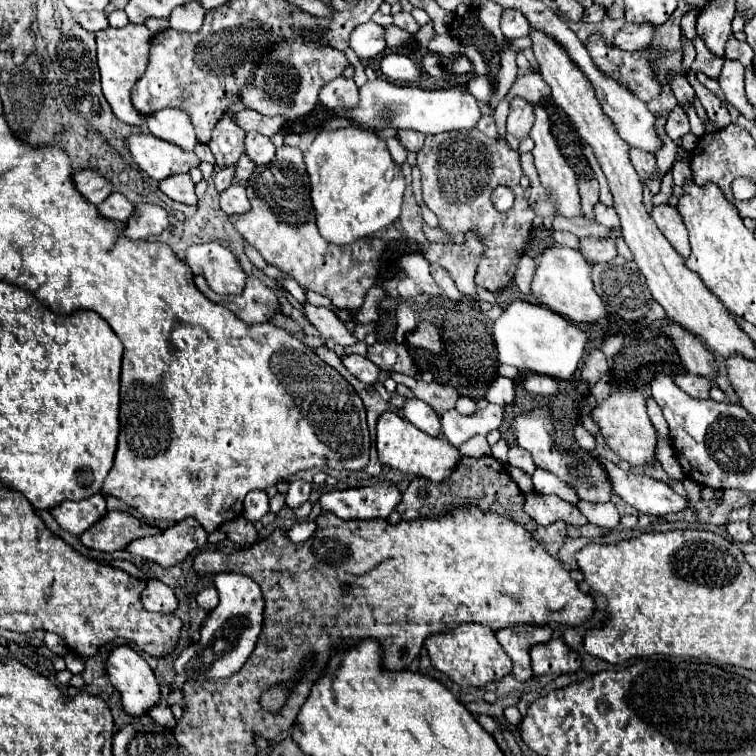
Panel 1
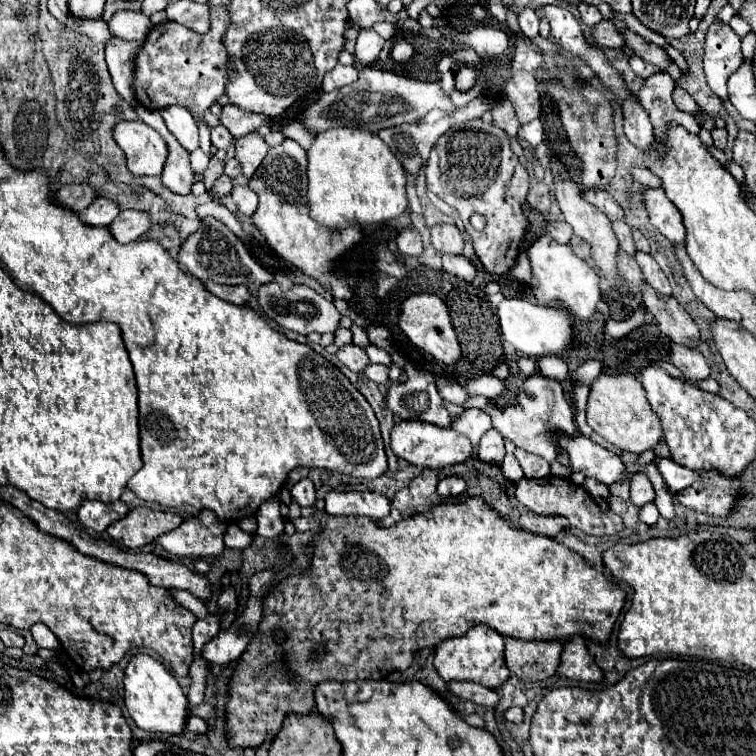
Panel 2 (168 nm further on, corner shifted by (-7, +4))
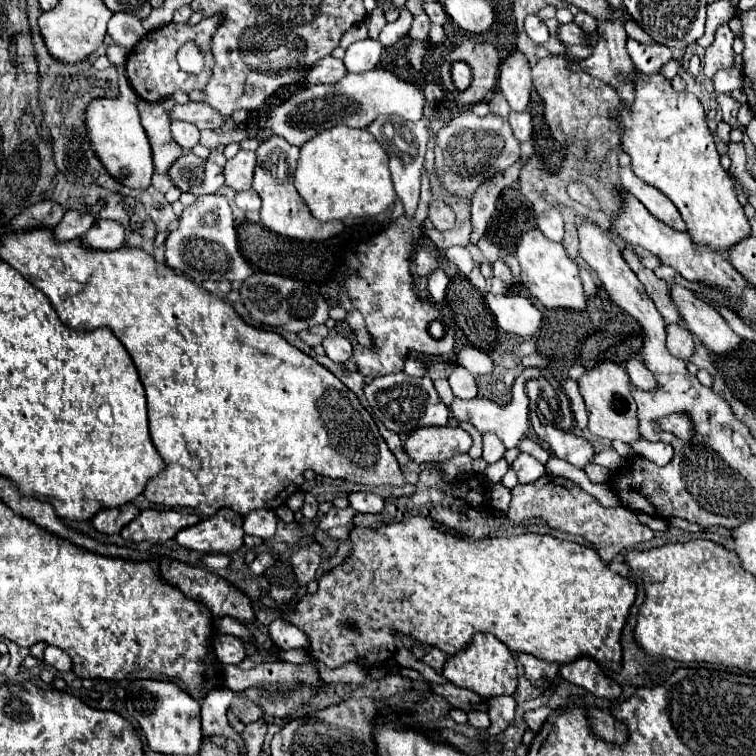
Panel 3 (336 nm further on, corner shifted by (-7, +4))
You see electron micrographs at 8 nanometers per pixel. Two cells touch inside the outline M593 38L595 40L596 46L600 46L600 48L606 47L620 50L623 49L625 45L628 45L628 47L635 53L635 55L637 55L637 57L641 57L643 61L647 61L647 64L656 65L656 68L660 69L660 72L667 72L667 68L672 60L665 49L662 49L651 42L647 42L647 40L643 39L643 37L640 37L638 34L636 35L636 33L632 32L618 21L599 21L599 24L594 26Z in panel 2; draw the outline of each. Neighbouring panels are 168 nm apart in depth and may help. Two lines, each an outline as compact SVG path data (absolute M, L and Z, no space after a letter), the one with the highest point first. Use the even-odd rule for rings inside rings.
M601 20L594 26L593 38L596 46L620 50L626 45L626 38L614 25L613 20Z
M614 21L614 25L619 28L620 33L623 33L626 38L626 45L647 64L656 65L660 72L667 72L667 68L671 63L671 57L667 54L665 49L654 45L651 42L640 37L638 34L629 30L621 22Z

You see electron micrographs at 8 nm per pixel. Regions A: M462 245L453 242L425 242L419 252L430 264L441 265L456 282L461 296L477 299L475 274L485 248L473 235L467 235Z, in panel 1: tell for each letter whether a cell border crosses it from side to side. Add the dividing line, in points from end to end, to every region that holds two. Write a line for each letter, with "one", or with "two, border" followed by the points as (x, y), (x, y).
A: one

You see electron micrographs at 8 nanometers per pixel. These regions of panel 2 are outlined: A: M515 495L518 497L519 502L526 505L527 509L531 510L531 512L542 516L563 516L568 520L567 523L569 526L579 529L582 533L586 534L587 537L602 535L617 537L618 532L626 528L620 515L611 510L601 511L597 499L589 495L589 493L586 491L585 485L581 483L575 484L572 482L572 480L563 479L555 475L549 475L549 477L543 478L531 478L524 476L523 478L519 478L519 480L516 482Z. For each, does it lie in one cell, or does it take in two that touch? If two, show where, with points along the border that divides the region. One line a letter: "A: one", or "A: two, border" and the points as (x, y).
A: one

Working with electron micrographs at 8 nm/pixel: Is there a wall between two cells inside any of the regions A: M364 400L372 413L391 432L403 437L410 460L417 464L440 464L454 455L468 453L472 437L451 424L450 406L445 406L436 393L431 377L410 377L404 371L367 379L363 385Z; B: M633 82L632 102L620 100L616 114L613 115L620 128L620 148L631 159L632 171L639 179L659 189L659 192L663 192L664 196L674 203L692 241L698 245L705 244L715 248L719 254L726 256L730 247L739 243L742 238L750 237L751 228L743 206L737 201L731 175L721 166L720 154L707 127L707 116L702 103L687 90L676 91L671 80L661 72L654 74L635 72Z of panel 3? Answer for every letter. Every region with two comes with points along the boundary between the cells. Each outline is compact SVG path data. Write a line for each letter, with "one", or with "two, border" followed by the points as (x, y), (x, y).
A: two, border (450, 424), (419, 426), (404, 438)
B: one

